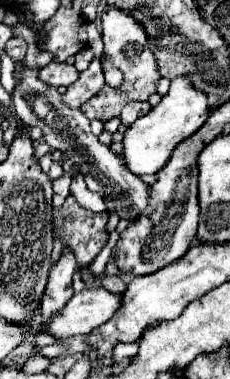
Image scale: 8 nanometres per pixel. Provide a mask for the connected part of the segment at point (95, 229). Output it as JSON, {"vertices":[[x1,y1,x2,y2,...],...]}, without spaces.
{"vertices":[[68,198,66,204,56,210,56,220,62,230,62,244,72,250,78,266,90,266,100,250,108,242,108,212,92,214,78,206,74,198]]}

